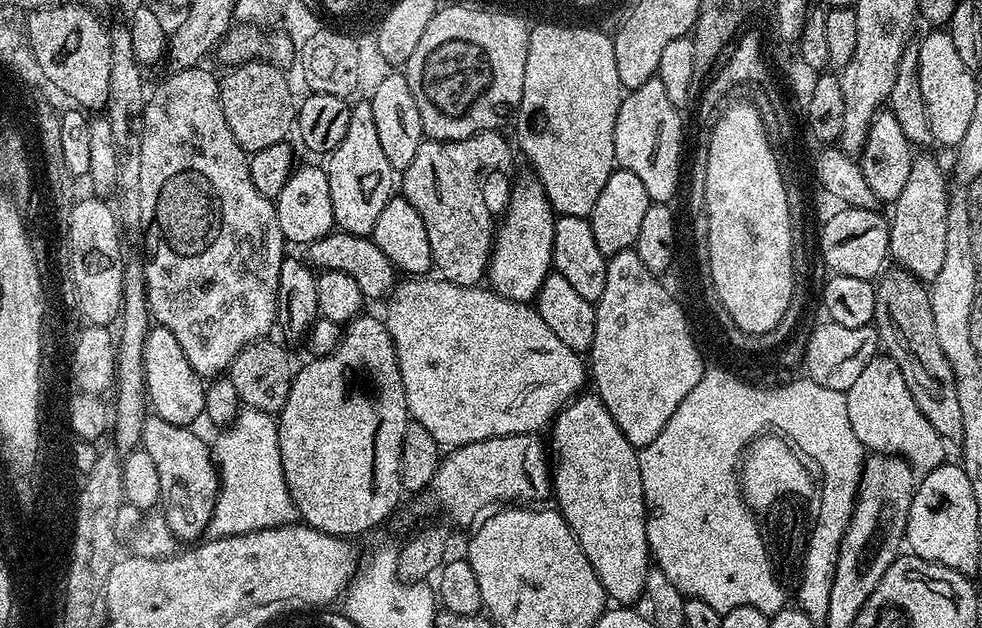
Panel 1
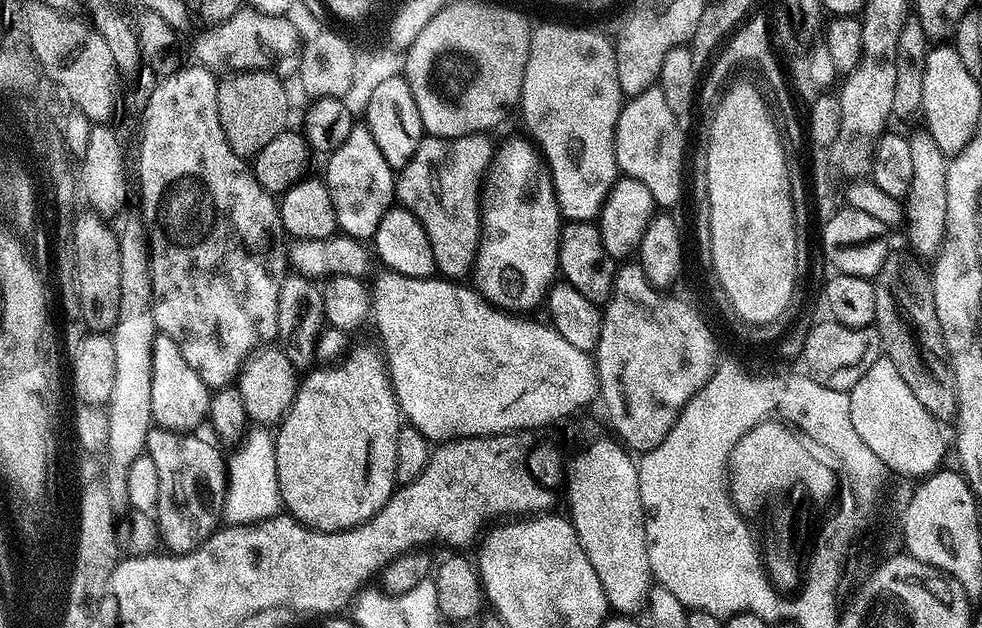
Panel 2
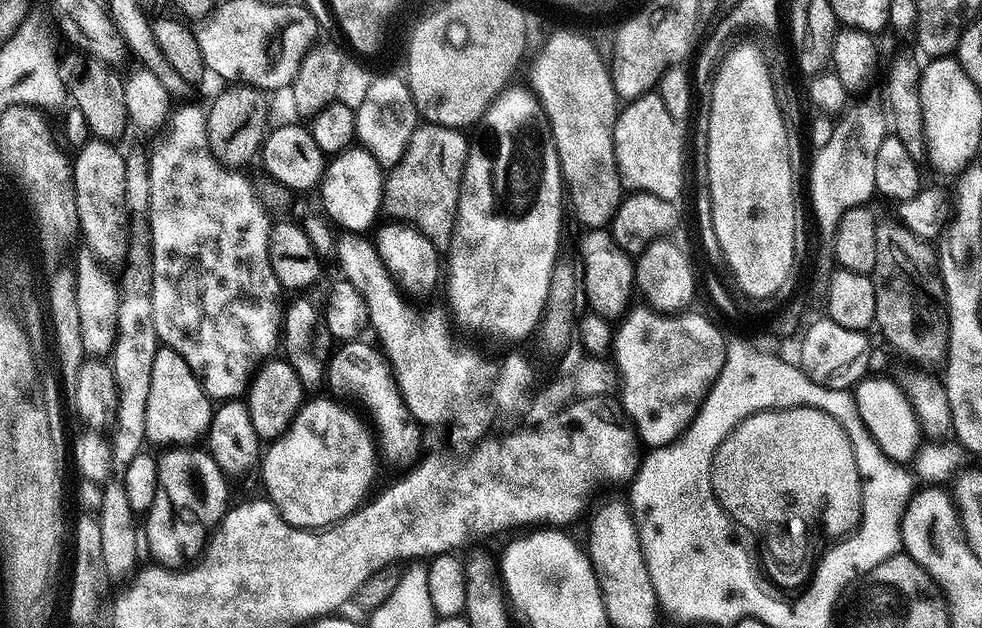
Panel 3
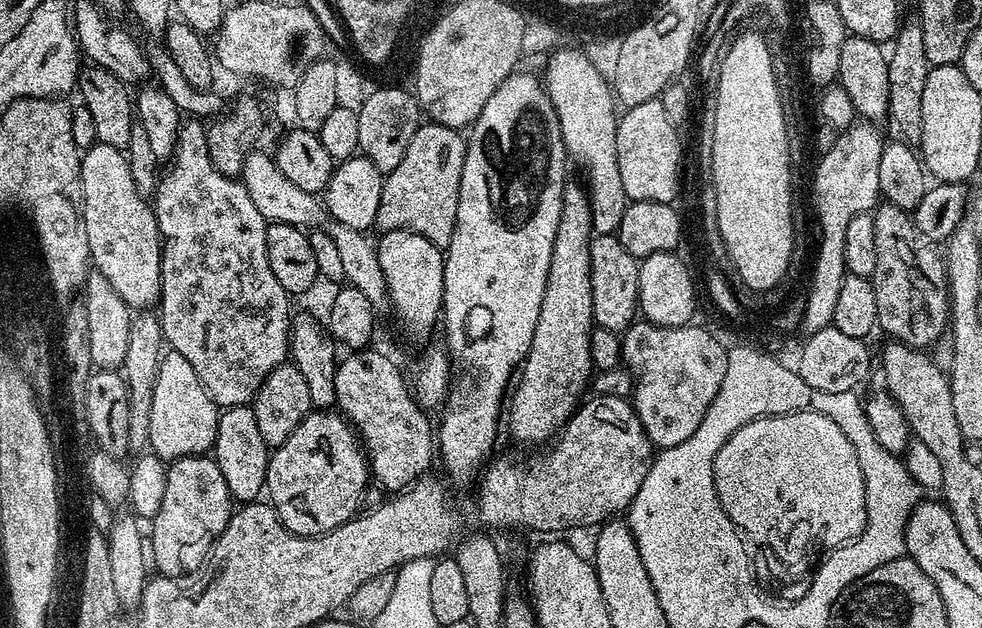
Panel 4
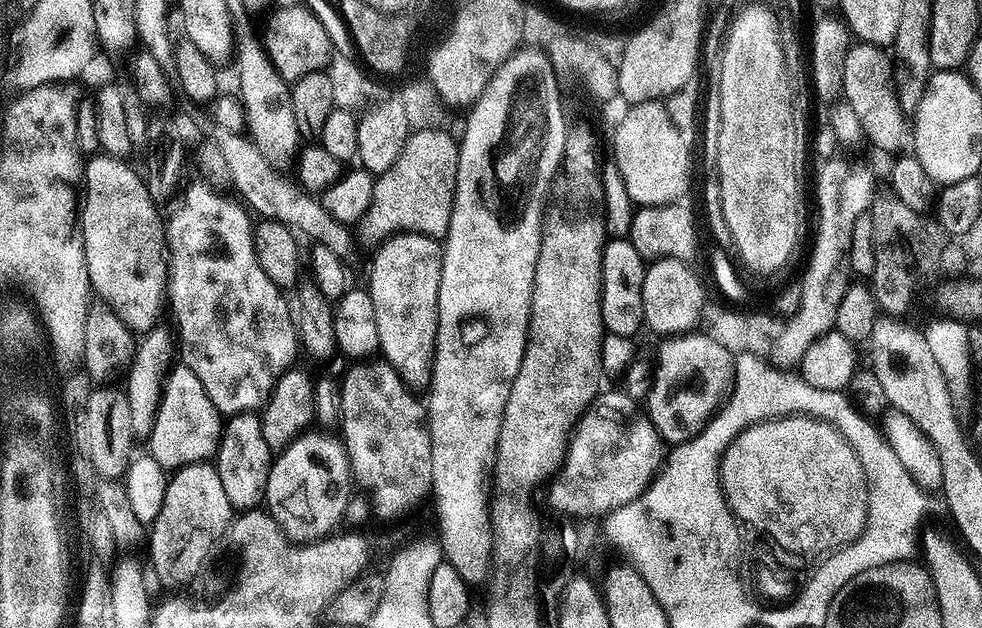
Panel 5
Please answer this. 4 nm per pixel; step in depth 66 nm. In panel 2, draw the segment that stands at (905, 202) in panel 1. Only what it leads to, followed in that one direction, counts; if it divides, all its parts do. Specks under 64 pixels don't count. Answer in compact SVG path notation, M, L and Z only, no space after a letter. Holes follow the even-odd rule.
M926 130L919 131L908 136L910 159L914 165L914 174L910 178L910 190L906 197L908 240L917 253L932 254L939 249L946 228L946 170L949 157L942 150L938 150L938 142L934 142L930 133Z

